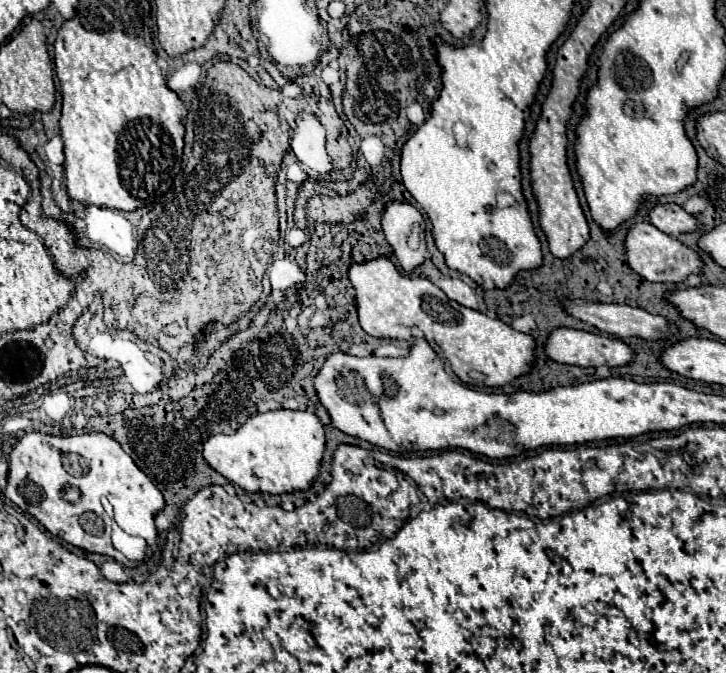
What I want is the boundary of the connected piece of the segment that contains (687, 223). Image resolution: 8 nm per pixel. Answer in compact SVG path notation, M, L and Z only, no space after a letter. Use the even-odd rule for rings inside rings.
M658 204L650 210L650 222L670 234L670 236L680 236L686 232L696 232L702 228L702 222L694 216L690 216L682 206L678 204Z

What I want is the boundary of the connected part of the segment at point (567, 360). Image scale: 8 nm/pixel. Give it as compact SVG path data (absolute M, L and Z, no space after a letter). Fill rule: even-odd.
M558 328L546 342L546 354L562 364L618 368L634 360L634 350L620 338Z

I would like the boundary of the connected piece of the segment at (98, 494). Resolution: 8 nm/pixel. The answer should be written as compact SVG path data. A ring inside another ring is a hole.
M30 432L18 440L10 454L10 472L8 472L8 486L4 490L6 498L10 498L18 508L34 516L50 534L62 538L66 544L72 544L76 548L98 552L104 556L116 558L126 568L136 568L136 562L130 562L122 552L118 552L111 542L112 523L116 524L132 536L140 536L148 542L150 550L156 548L156 526L154 516L166 506L162 492L154 486L154 482L134 464L134 460L120 448L116 440L112 440L106 434L90 432L80 436L50 436L40 432ZM64 452L76 452L80 454L88 464L90 472L74 478L70 476L64 466L60 454ZM86 512L94 512L100 516L105 528L102 536L92 536L84 532L80 526L80 516Z

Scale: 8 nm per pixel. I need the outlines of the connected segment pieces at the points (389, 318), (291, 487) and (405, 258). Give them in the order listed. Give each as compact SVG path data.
M380 256L376 260L364 262L364 264L352 264L350 266L350 282L356 290L356 308L358 308L358 318L360 326L374 338L392 338L392 340L410 340L424 336L430 344L434 342L450 362L454 374L472 386L478 388L500 388L510 382L514 382L520 376L526 376L534 368L534 350L536 350L536 340L530 334L516 332L502 320L492 320L486 314L480 314L476 310L470 310L466 306L460 306L452 302L438 286L434 286L426 278L408 278L398 274L394 264Z
M272 410L248 418L236 434L216 434L204 444L206 462L242 490L256 494L284 494L308 490L320 472L326 434L314 412Z
M392 202L382 214L382 228L404 272L412 272L426 260L426 222L422 214L406 204Z

